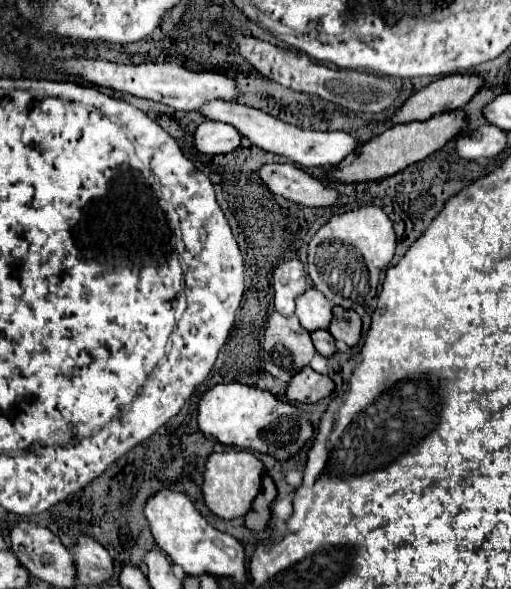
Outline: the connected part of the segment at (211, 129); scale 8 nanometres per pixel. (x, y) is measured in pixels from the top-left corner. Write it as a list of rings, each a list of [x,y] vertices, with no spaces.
[[[205,121],[195,131],[195,147],[201,153],[209,153],[209,155],[231,153],[239,145],[241,145],[241,135],[229,123]]]

